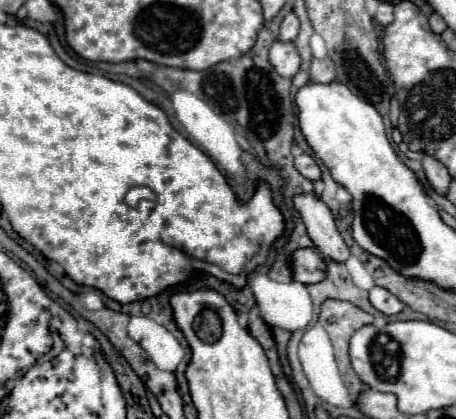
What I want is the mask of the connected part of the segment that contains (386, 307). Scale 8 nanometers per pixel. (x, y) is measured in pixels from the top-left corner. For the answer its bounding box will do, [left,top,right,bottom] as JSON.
[369,287,405,315]

